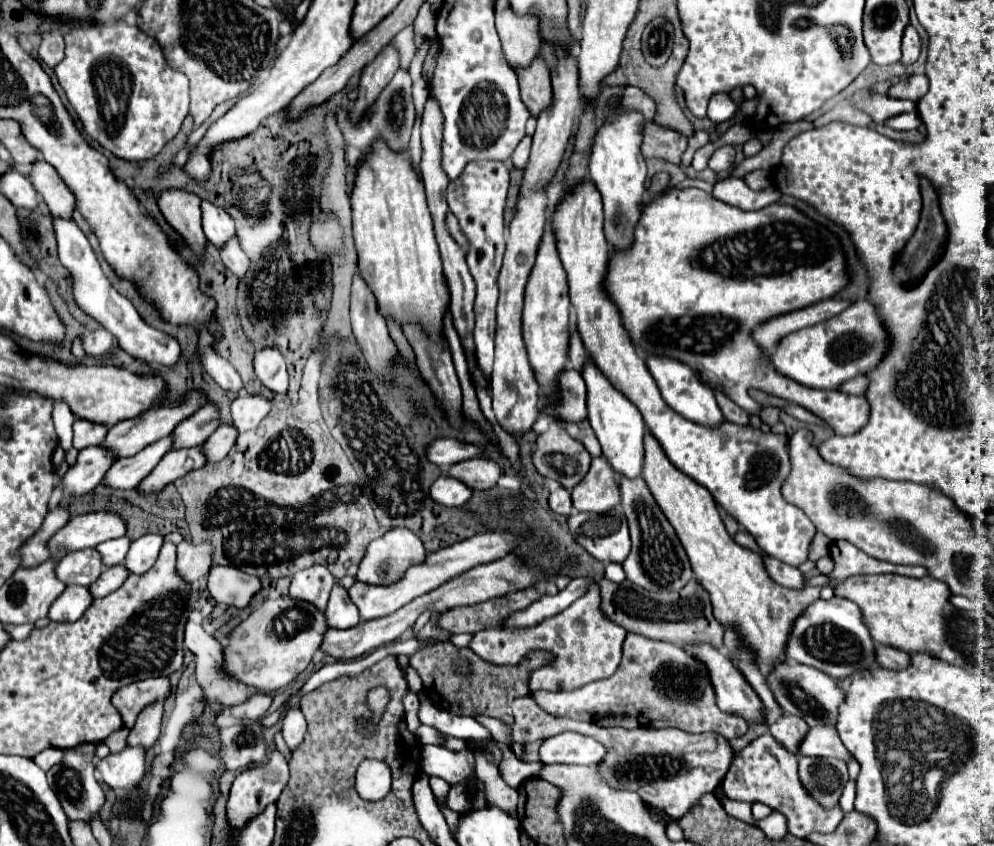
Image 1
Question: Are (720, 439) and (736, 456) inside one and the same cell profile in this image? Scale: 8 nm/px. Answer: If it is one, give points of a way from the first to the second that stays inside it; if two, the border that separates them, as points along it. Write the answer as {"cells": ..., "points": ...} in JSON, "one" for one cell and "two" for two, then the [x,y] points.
{"cells":"one","points":[[715,456]]}

